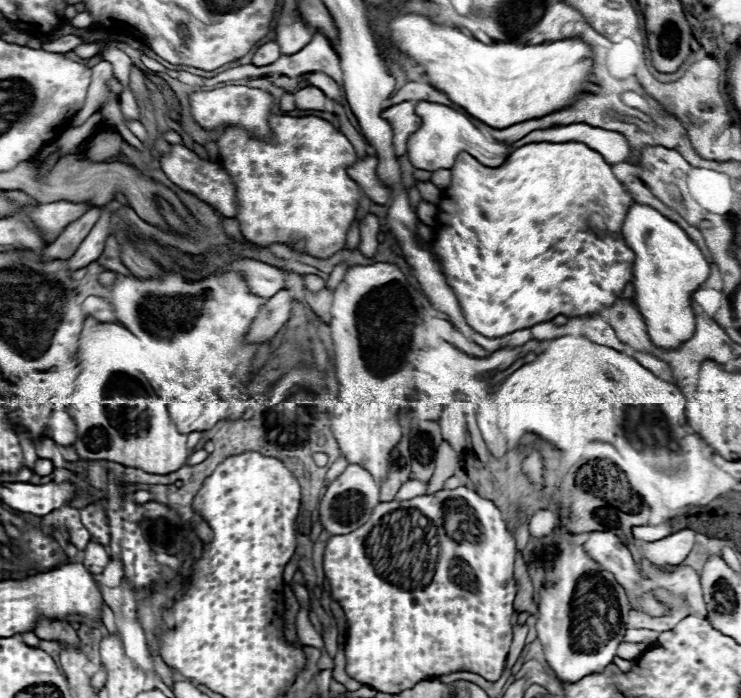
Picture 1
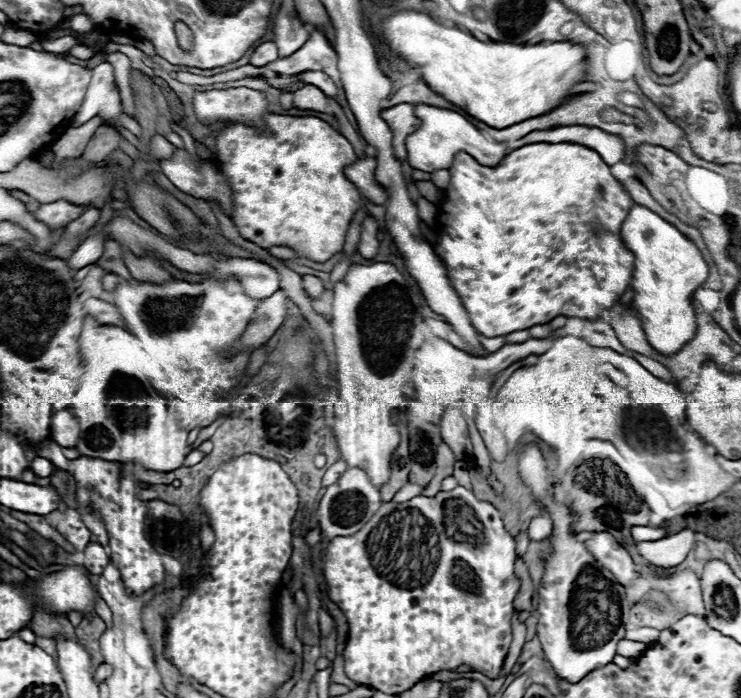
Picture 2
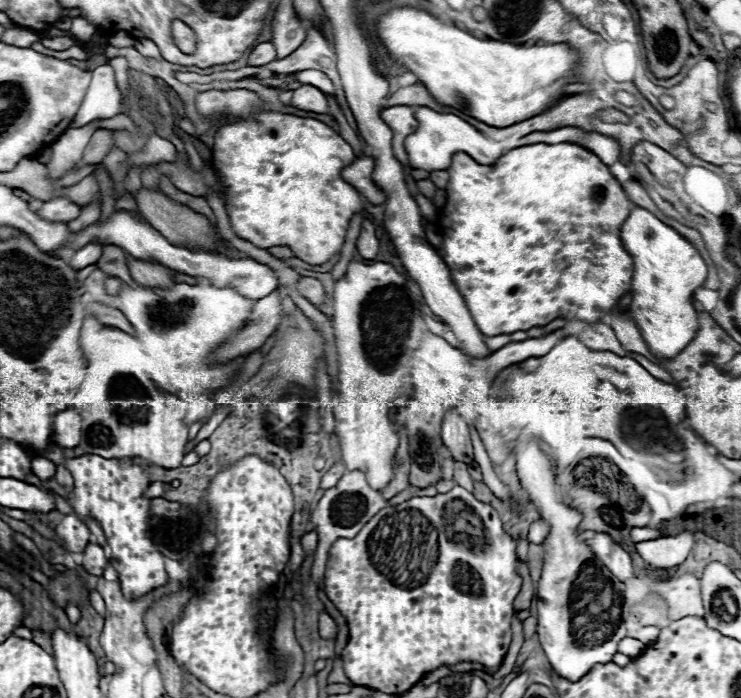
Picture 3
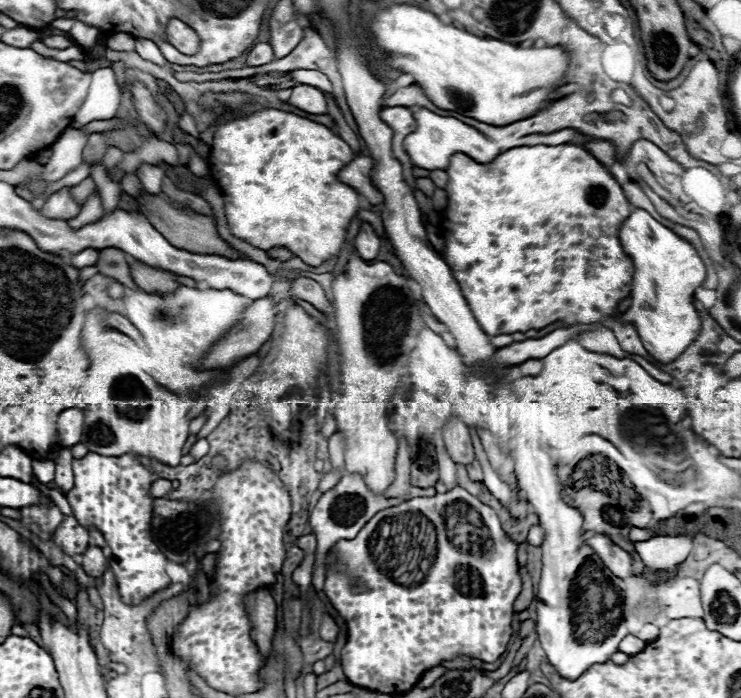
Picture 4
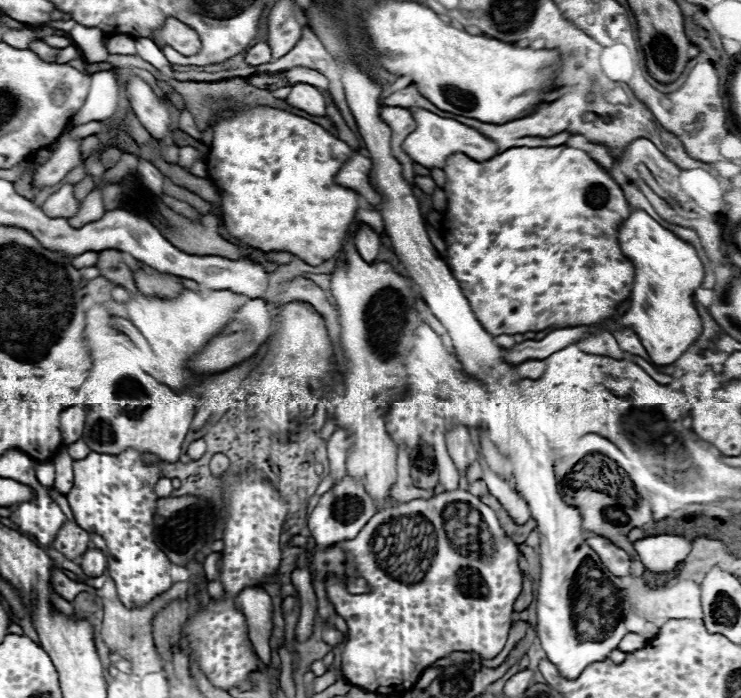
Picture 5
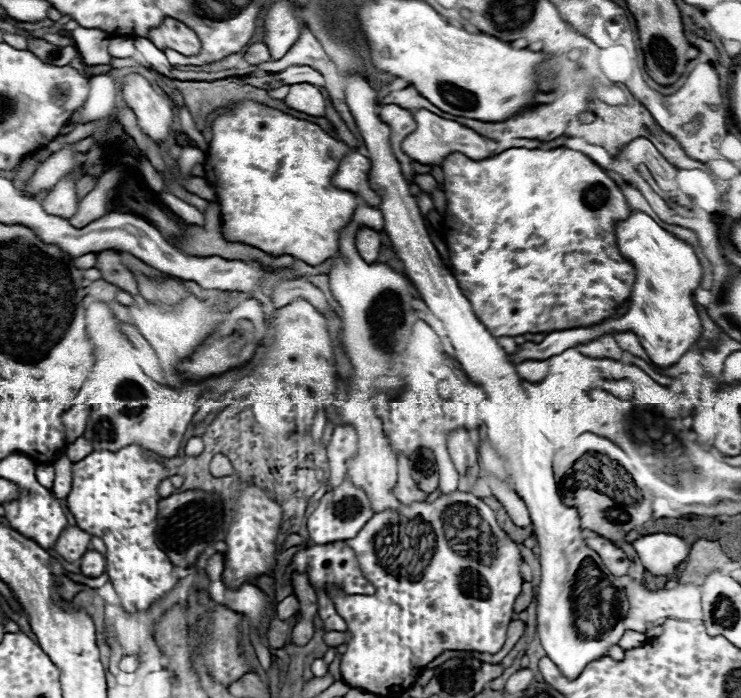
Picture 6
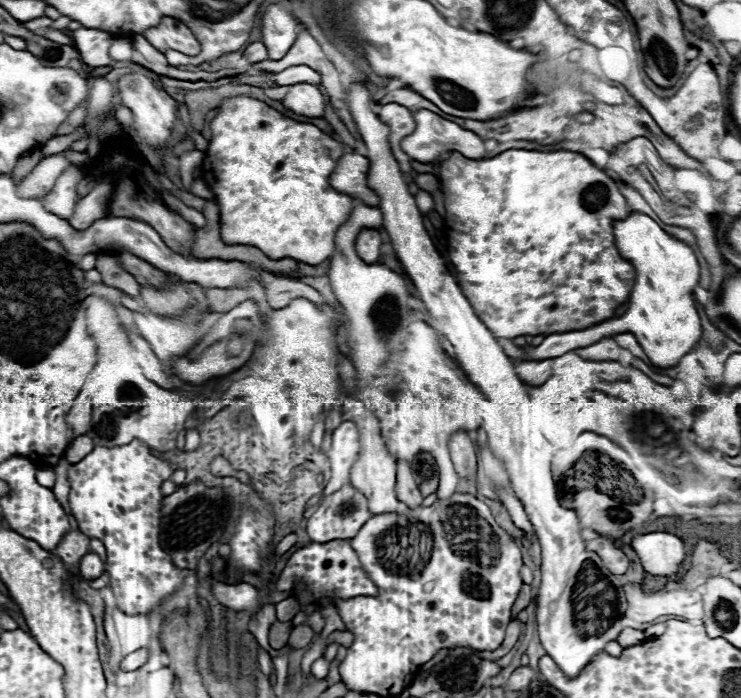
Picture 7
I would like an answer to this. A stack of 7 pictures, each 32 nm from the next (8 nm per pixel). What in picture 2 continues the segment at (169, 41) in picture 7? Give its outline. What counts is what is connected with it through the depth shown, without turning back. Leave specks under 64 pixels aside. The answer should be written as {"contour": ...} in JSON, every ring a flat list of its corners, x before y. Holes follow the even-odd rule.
{"contour":[[176,22,176,32,178,32,178,42,180,46,186,50,190,48,190,42,192,42,192,32,190,28,184,24,184,22]]}

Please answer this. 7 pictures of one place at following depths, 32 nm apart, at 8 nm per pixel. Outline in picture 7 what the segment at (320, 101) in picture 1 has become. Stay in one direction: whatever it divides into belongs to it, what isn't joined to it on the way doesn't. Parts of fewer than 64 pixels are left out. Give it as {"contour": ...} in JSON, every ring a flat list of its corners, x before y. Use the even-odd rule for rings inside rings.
{"contour":[[292,84,282,104,302,116,320,118,324,114,324,96,312,84]]}

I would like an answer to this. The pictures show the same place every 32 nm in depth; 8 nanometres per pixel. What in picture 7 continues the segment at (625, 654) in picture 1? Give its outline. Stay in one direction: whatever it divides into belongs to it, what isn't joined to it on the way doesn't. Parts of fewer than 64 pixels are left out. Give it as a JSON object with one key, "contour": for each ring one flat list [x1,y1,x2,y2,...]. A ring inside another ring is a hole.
{"contour":[[624,628,622,634,620,634,620,638,618,638,618,644,620,644,622,648,630,648,630,646,638,646,638,644,642,644,644,640,646,640,644,632,640,632,640,630,632,630,632,628]]}

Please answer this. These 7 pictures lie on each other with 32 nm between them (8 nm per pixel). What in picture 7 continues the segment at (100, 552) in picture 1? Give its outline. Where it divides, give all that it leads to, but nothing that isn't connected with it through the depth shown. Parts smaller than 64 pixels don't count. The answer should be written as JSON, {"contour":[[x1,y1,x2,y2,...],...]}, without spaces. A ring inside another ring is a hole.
{"contour":[[88,552,82,560,80,560,80,572,86,580,94,580,98,578,102,572,104,572,104,562,98,554,94,552]]}

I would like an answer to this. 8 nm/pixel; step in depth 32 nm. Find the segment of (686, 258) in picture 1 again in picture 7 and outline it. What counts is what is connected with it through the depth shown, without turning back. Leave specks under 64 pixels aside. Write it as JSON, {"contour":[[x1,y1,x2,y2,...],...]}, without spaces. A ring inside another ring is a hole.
{"contour":[[632,212,626,220,620,220,614,226,614,236,620,254,636,268,636,284,632,288,626,314,616,318,614,322,602,322,586,330,550,334,540,346,526,344,522,350,530,360,556,358,568,350,582,348,582,344,594,344,594,340,600,340,602,336,634,332,650,362,654,366,668,368,670,364,678,364,678,360,698,344,702,326,692,292,700,280,700,266,694,250,662,230,650,216,640,212]]}

